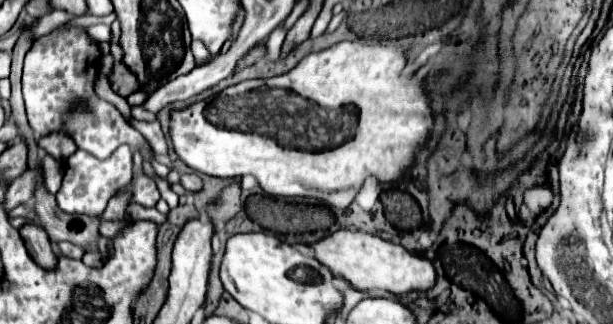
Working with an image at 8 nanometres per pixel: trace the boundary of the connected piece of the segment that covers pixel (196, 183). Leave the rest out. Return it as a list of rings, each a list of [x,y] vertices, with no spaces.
[[[191,173],[191,175],[181,175],[181,185],[187,189],[187,191],[201,191],[203,189],[203,181],[197,173]]]

